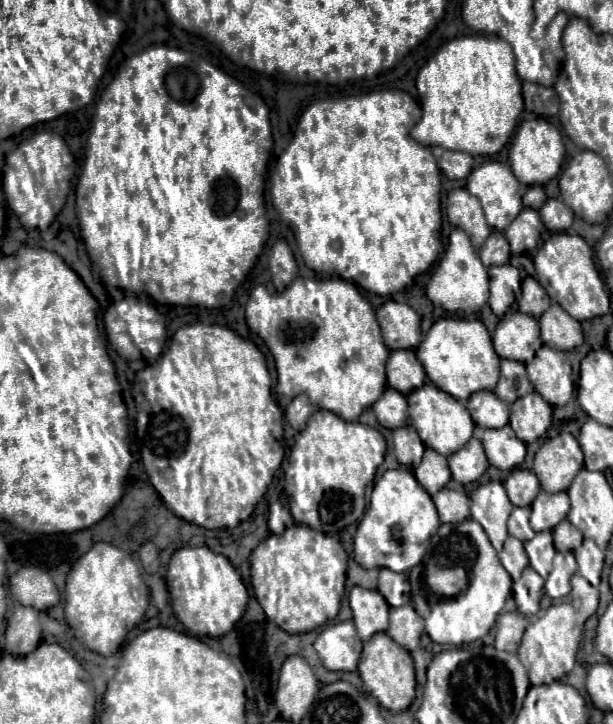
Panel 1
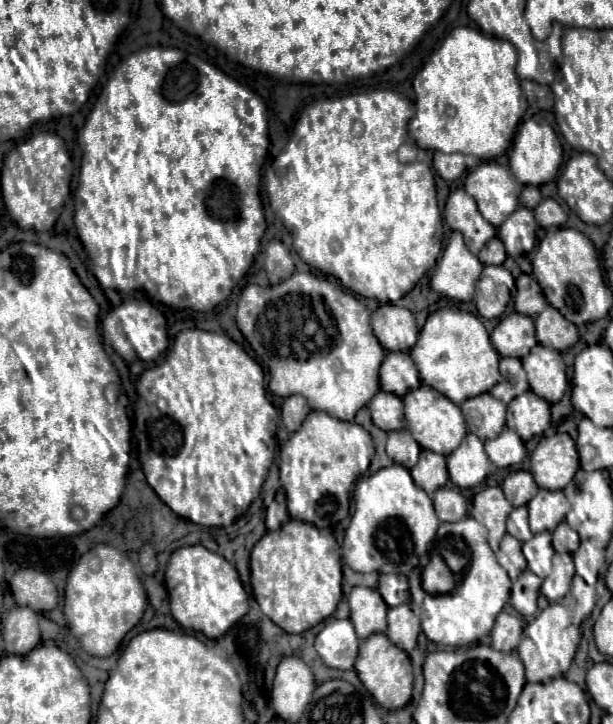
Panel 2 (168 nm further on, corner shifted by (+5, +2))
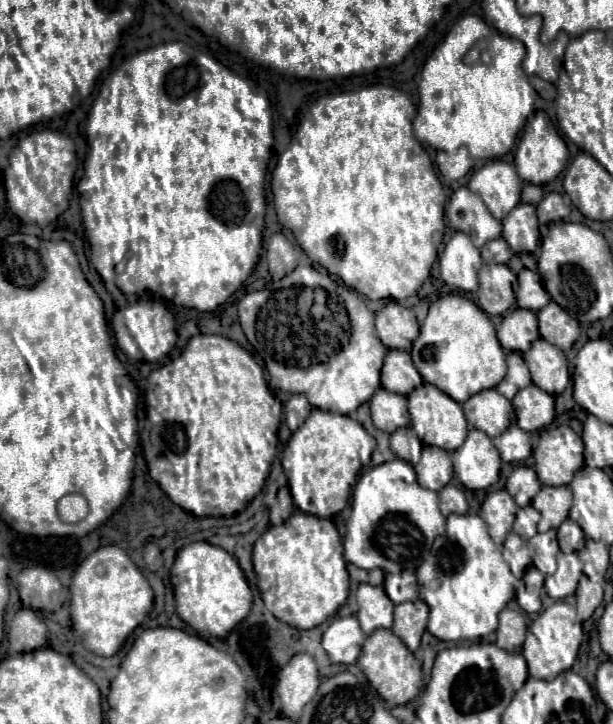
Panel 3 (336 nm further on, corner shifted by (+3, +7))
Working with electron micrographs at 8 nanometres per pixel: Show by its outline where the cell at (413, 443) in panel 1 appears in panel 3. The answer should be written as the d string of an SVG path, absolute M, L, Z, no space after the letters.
M411 426L399 428L397 432L391 434L391 450L395 452L397 458L417 464L419 454L421 454L421 442L417 440L417 434L413 432Z

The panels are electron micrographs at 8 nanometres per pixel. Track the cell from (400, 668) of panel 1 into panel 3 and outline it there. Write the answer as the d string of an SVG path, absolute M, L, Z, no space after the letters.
M381 628L365 640L357 666L363 670L363 674L371 682L371 686L379 692L379 696L389 706L407 704L409 700L413 700L417 696L417 692L424 685L421 662L413 656L413 652L409 652L409 648L405 648L405 644L391 630Z

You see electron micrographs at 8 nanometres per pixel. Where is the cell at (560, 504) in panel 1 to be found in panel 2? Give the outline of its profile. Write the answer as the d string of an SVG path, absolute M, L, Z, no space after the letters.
M541 489L527 505L529 509L529 525L533 533L553 531L567 515L569 501L563 491L547 491Z

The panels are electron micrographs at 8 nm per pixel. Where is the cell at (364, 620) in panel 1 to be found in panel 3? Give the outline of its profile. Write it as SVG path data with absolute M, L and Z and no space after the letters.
M359 584L357 588L357 620L365 634L375 632L377 628L391 628L393 626L393 608L395 604L385 596L381 586Z

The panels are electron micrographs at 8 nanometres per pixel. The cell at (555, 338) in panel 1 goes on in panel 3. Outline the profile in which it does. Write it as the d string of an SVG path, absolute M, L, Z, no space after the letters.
M549 302L541 312L537 312L537 318L539 318L541 338L559 346L561 350L569 350L579 338L579 322L573 320L555 302Z

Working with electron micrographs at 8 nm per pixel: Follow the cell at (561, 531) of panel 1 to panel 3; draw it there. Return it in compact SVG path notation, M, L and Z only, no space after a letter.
M565 520L559 526L557 538L559 538L559 546L563 552L577 552L585 546L585 534L581 532L577 524L573 524L573 520Z

